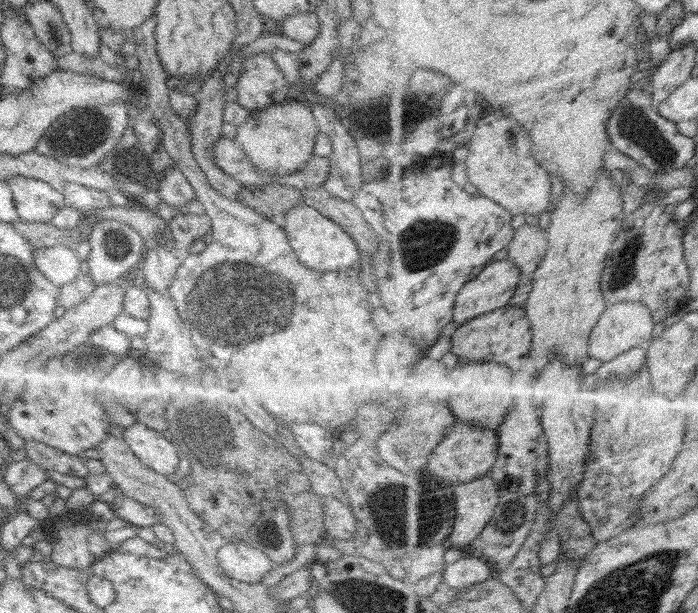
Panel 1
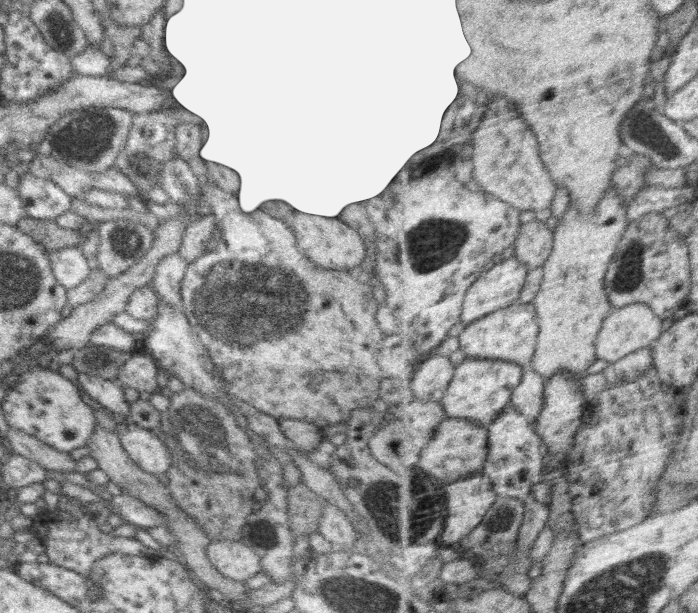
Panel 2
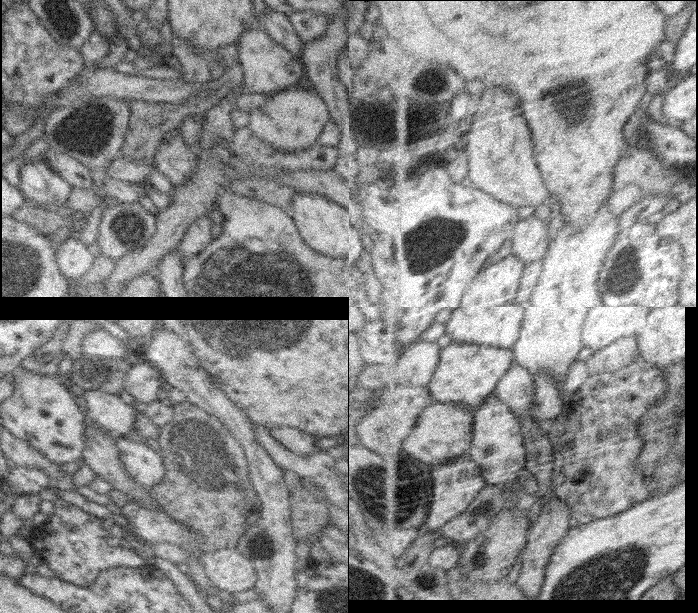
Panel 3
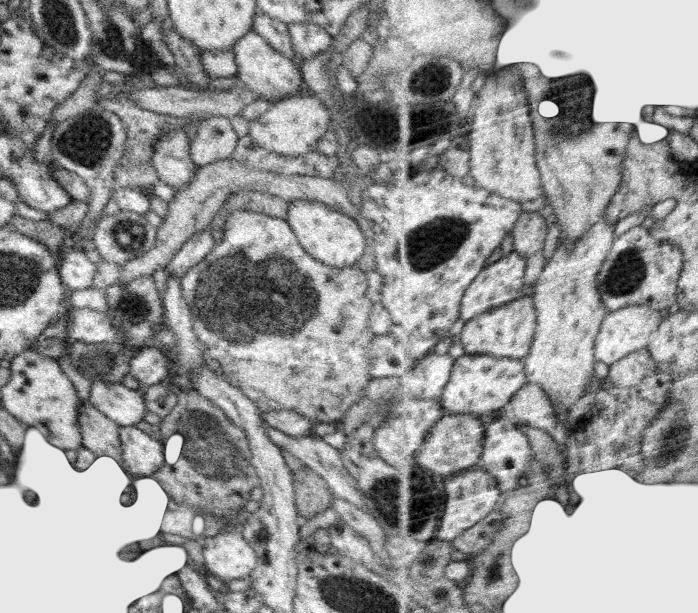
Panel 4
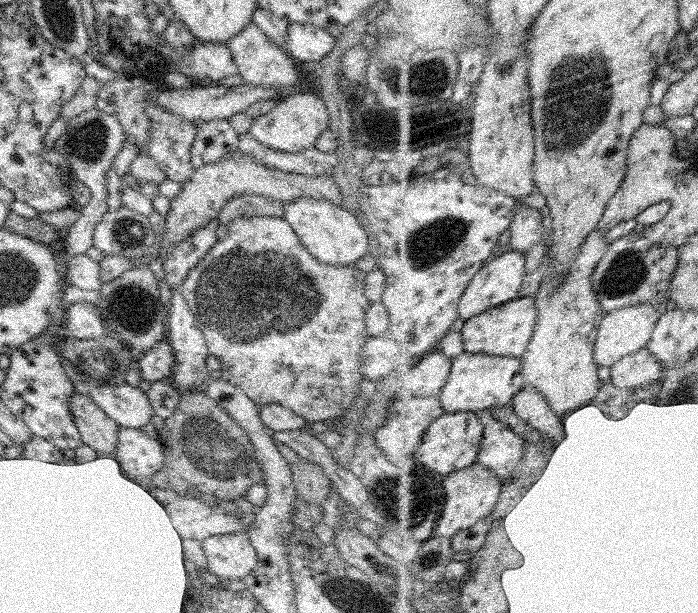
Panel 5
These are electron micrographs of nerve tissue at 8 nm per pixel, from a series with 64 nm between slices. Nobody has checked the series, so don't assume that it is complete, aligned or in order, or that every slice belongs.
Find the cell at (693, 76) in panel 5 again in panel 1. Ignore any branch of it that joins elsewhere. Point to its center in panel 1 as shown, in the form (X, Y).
(689, 102)

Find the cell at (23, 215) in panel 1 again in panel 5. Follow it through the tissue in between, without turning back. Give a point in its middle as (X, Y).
(27, 69)

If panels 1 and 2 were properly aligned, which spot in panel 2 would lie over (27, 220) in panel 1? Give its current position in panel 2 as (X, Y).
(34, 221)

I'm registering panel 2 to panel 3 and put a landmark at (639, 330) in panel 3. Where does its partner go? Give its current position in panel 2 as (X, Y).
(653, 344)

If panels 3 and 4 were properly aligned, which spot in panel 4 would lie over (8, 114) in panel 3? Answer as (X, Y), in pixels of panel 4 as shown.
(7, 124)

